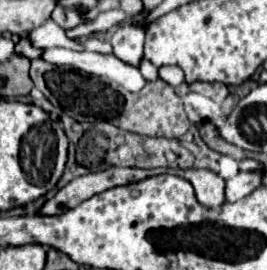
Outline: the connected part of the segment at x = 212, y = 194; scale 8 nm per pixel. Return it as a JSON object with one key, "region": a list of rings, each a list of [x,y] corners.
{"region":[[[170,169],[170,173],[176,173],[178,177],[188,179],[198,195],[198,201],[206,207],[218,207],[224,199],[224,179],[210,171],[210,169]]]}

